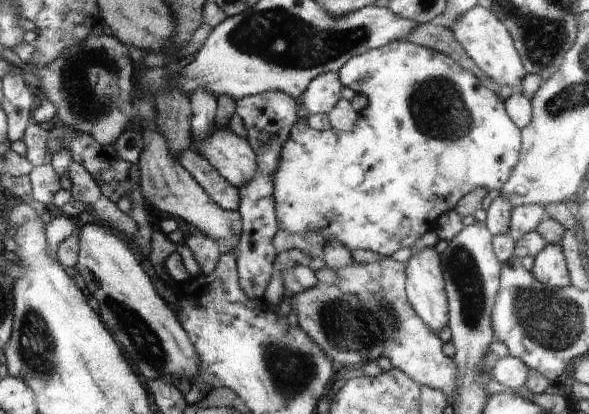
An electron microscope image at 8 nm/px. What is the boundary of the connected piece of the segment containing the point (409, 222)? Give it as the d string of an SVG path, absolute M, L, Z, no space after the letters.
M392 41L379 49L372 49L358 56L352 57L346 65L337 72L344 86L349 86L354 92L361 93L369 100L368 106L362 111L361 118L354 124L354 130L340 132L340 130L318 131L308 125L296 122L290 132L288 140L282 146L280 162L274 172L272 196L275 204L278 228L290 234L318 234L325 242L338 239L348 251L372 250L384 257L390 257L400 248L412 248L414 240L422 238L424 232L430 230L430 222L436 222L440 214L454 210L463 196L472 192L476 187L486 188L493 194L497 193L510 180L515 166L519 164L519 154L522 152L522 130L507 112L504 112L504 102L496 96L496 91L481 83L476 75L456 62L451 55L432 51L428 47L418 46L409 42Z

